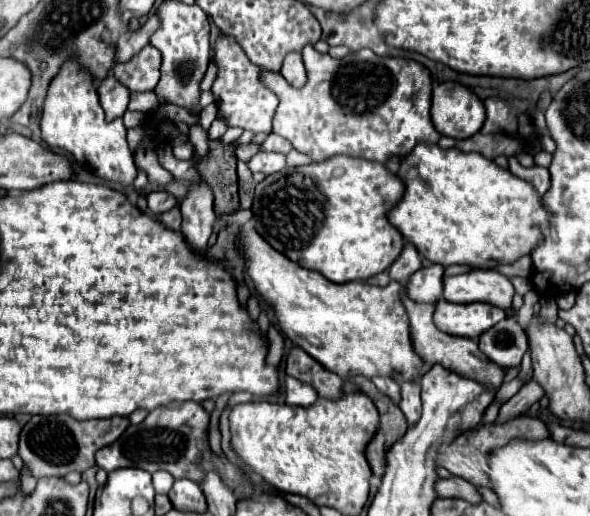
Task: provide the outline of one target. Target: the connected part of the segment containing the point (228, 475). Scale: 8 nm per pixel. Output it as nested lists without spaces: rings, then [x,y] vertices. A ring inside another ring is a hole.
[[[175,402],[165,408],[155,408],[141,424],[129,426],[121,438],[107,448],[101,448],[95,456],[95,462],[107,474],[119,468],[141,468],[151,474],[165,470],[173,478],[189,478],[193,482],[201,482],[205,470],[217,470],[221,480],[233,490],[241,482],[241,472],[225,456],[213,456],[207,444],[207,424],[209,414],[197,402]]]

